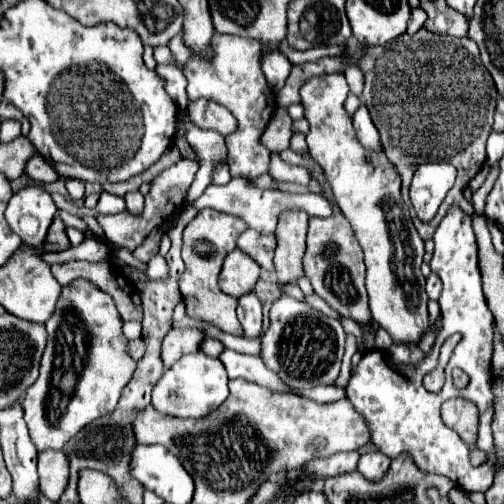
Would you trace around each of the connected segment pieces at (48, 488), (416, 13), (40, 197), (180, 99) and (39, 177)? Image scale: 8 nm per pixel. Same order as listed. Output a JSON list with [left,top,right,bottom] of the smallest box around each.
[[38,451,68,503],[408,7,426,33],[6,185,56,249],[156,65,188,111],[24,157,58,183]]

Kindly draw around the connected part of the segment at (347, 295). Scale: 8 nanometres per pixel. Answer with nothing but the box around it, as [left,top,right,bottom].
[302,213,372,323]

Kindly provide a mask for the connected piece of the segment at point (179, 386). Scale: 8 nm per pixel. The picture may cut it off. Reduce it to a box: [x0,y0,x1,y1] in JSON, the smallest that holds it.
[152,351,228,417]

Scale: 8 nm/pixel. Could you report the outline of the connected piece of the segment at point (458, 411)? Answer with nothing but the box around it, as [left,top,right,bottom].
[442,399,478,445]

